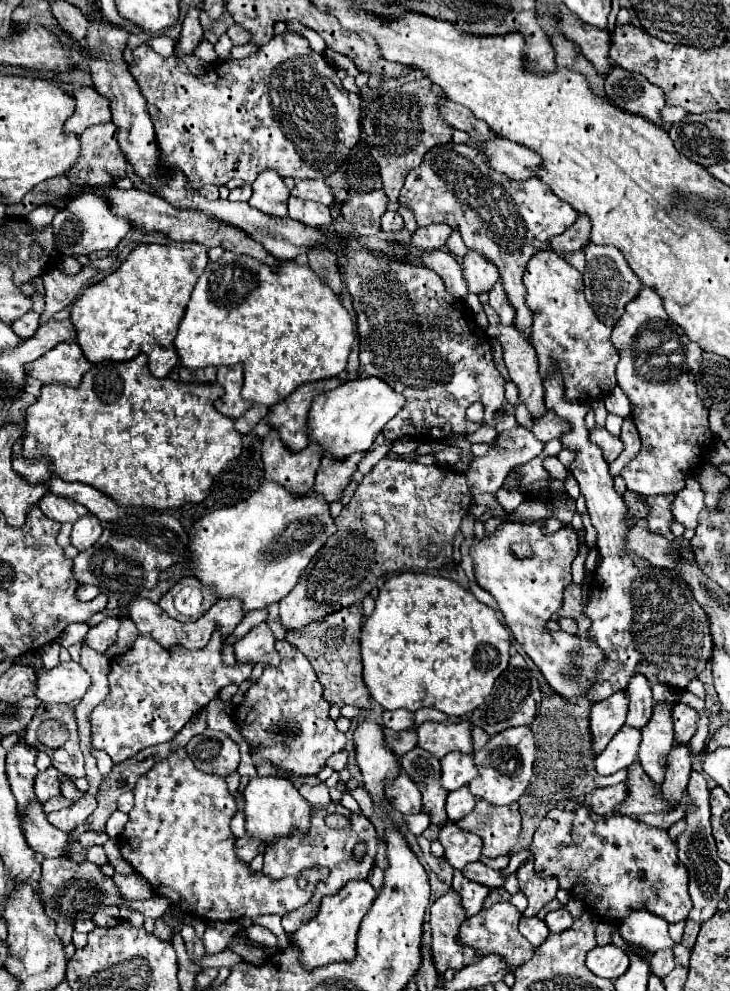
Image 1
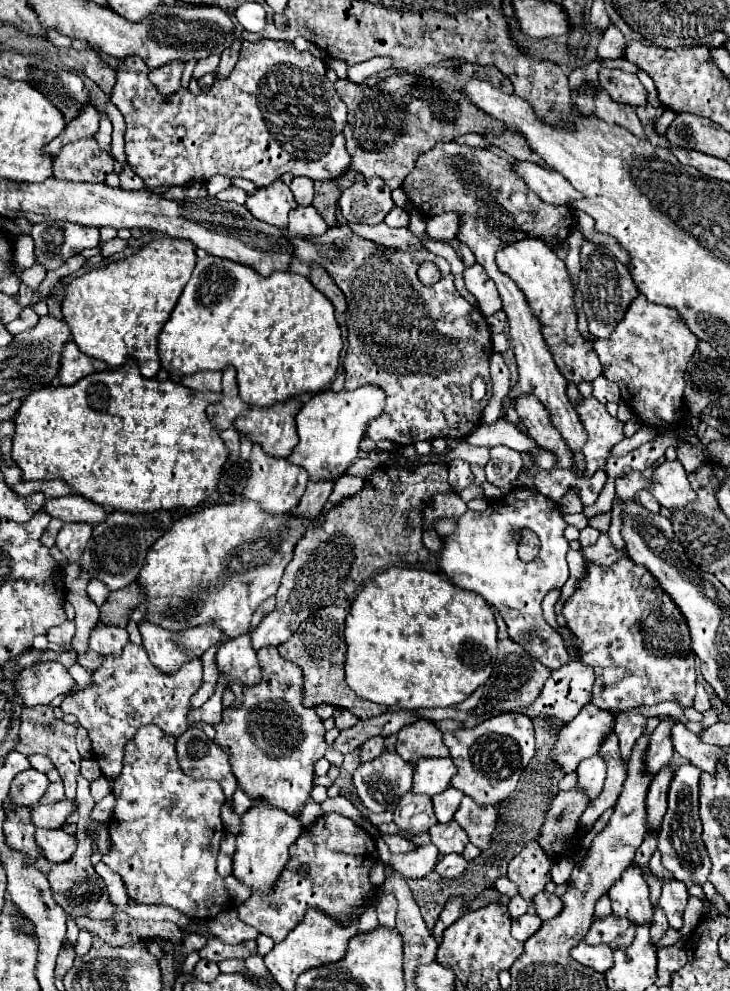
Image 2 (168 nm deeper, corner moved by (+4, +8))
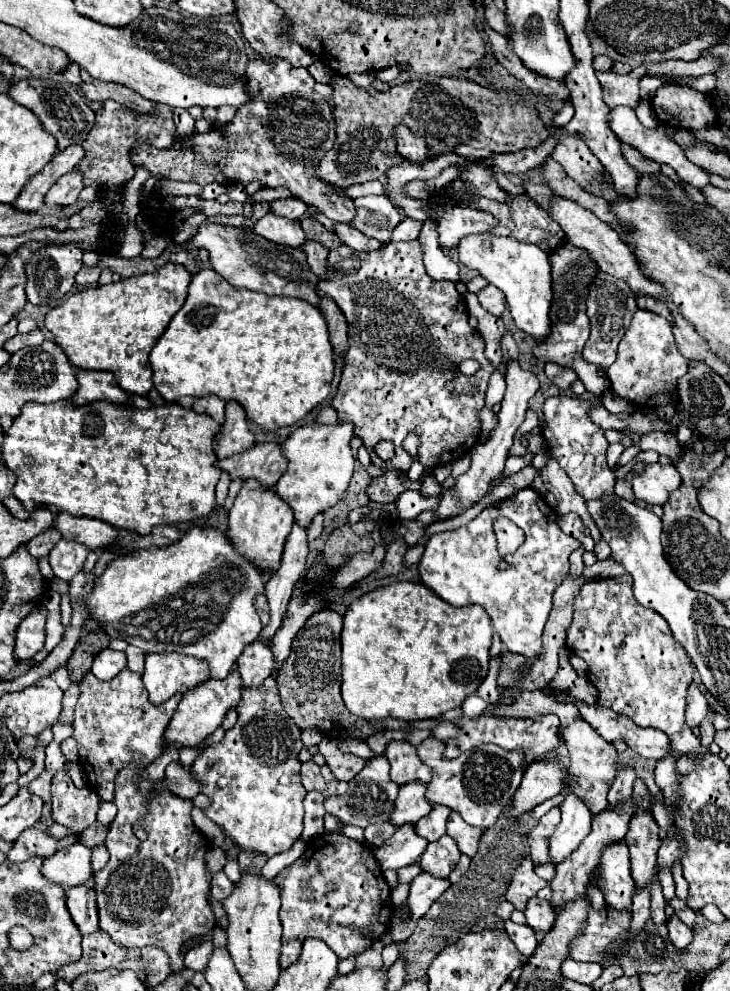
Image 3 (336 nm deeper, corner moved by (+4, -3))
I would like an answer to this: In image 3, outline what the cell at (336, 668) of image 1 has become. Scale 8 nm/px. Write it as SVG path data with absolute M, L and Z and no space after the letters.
M319 610L305 622L305 626L293 638L291 654L277 672L277 686L281 692L285 712L293 718L293 722L301 730L319 728L325 736L331 736L335 740L345 738L367 740L373 732L387 726L401 730L407 728L409 724L393 718L383 720L377 728L373 720L359 718L347 710L341 698L341 630L343 630L341 614L337 614L335 610Z

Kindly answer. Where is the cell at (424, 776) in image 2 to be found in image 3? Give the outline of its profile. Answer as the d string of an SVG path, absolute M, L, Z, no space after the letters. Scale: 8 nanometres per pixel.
M409 782L401 786L401 794L397 796L397 806L393 812L391 822L401 826L405 822L417 822L419 818L427 816L433 810L433 804L425 798L427 784L425 782Z

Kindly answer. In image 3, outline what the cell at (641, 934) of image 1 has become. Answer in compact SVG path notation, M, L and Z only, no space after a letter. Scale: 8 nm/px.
M625 842L605 848L599 866L601 866L599 890L603 892L607 904L615 910L625 910L627 906L631 906L635 880L631 876L629 850Z

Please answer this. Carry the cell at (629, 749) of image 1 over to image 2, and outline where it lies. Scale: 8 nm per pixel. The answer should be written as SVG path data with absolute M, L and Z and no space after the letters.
M599 755L585 759L577 767L577 789L585 791L589 801L597 799L605 781L605 761Z

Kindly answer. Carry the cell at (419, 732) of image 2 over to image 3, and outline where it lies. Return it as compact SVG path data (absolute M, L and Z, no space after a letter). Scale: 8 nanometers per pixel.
M407 740L389 742L385 750L385 758L391 764L391 778L399 786L413 780L431 782L433 778L433 768L429 768L427 764L421 762L421 758L417 758L417 748Z

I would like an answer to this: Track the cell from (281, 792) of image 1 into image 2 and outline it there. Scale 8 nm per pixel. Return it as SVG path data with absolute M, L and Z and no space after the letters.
M259 801L255 807L251 807L241 817L241 823L243 831L237 835L237 851L233 855L231 875L237 877L243 885L251 887L251 893L259 893L265 899L275 887L281 871L285 869L285 863L289 861L289 845L295 843L303 827L297 817L287 815L285 811L275 809L265 801Z

